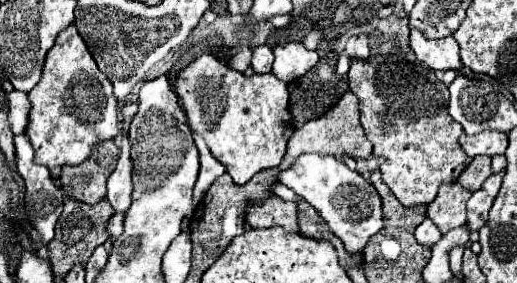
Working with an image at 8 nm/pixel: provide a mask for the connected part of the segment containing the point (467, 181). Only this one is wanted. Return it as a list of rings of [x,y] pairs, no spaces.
[[[477,155],[473,157],[469,166],[461,173],[459,185],[467,191],[477,191],[484,181],[493,174],[491,168],[491,157],[486,155]]]

